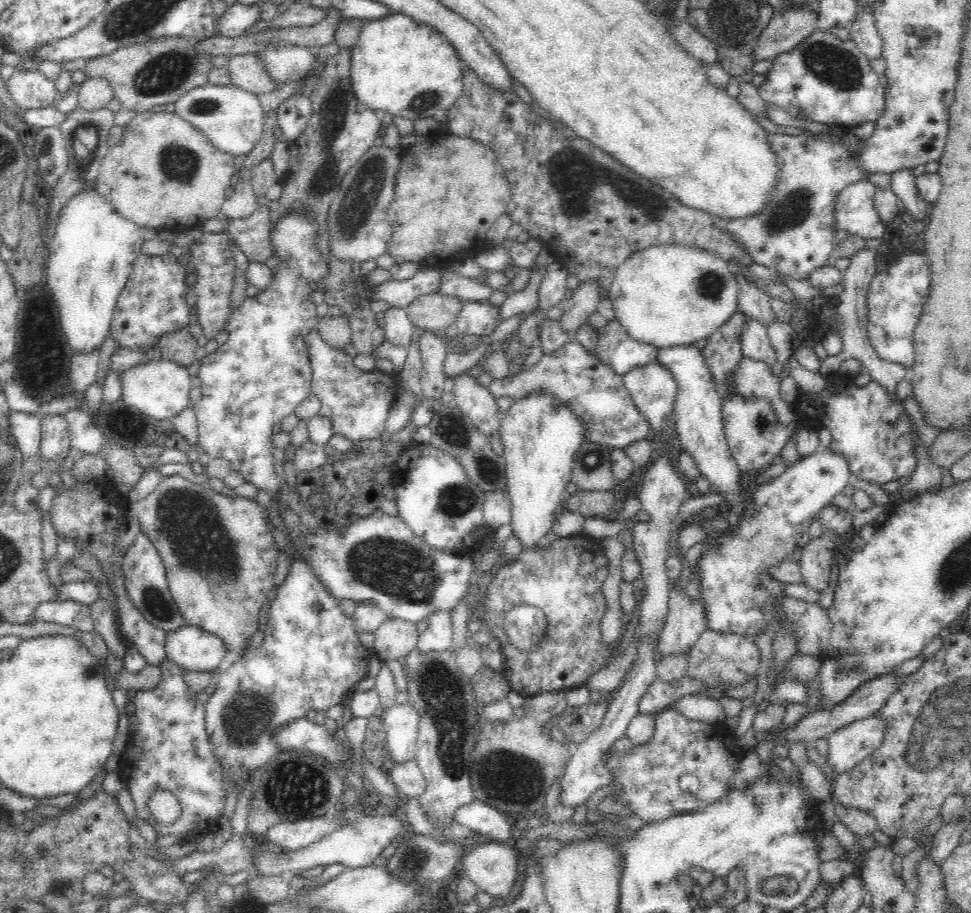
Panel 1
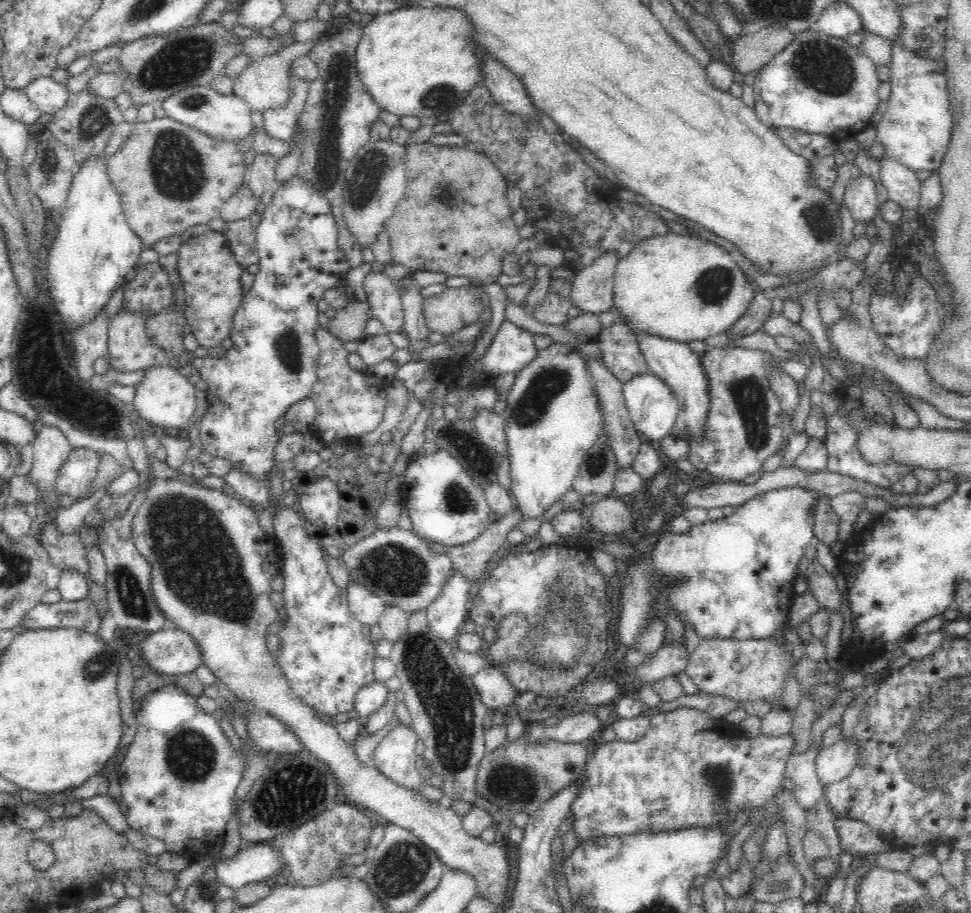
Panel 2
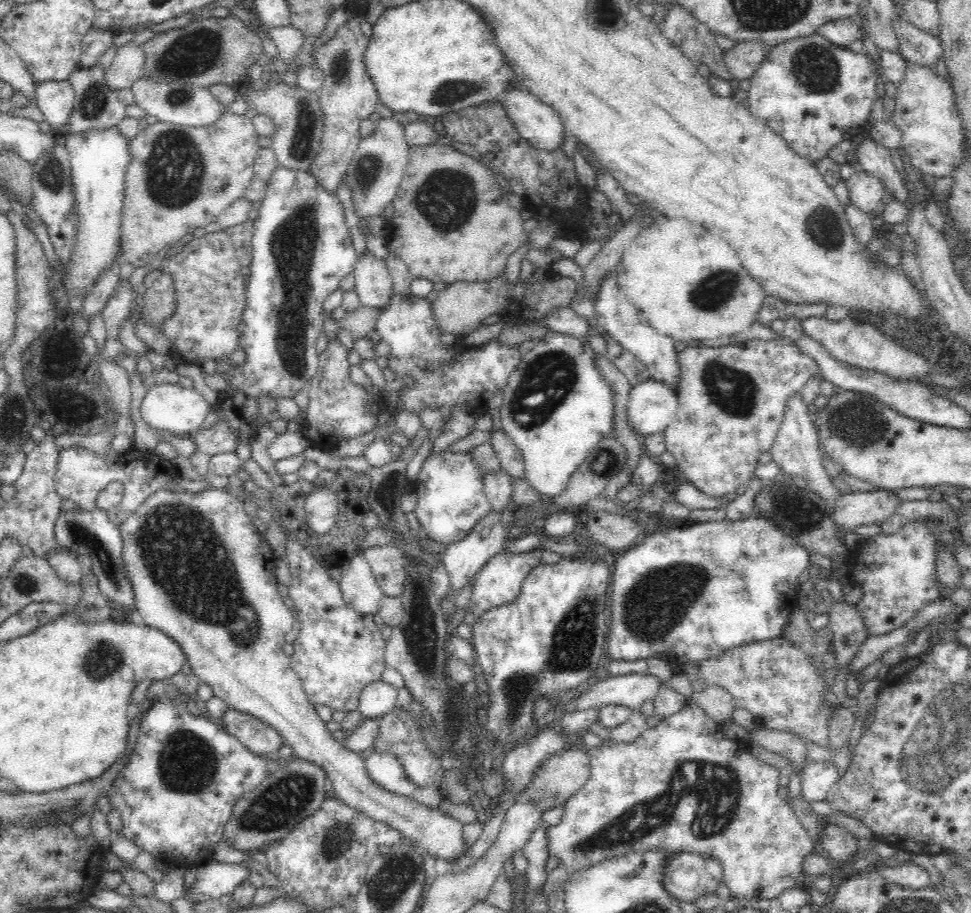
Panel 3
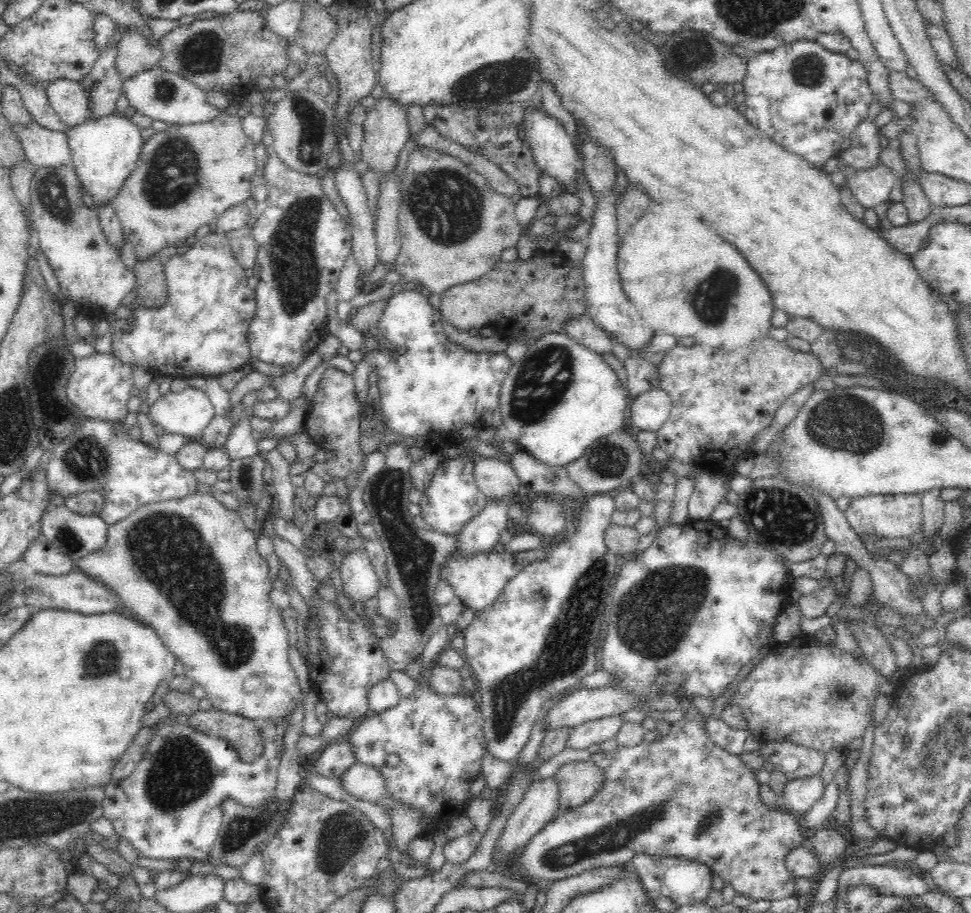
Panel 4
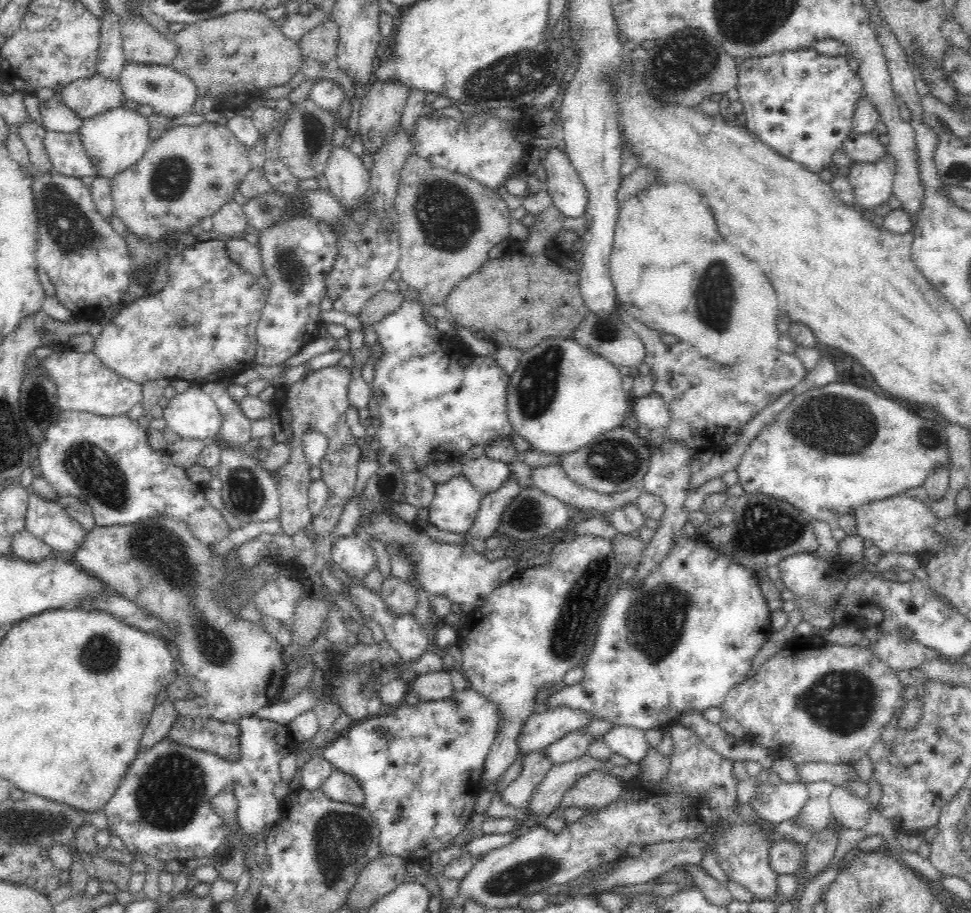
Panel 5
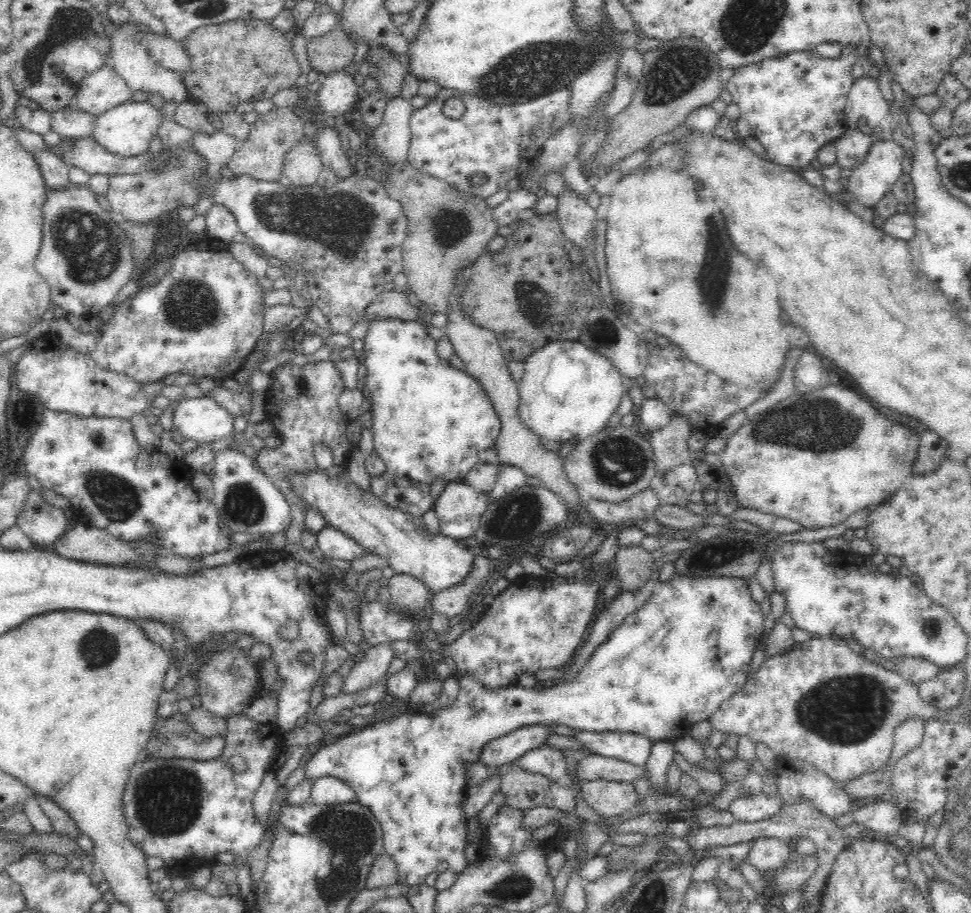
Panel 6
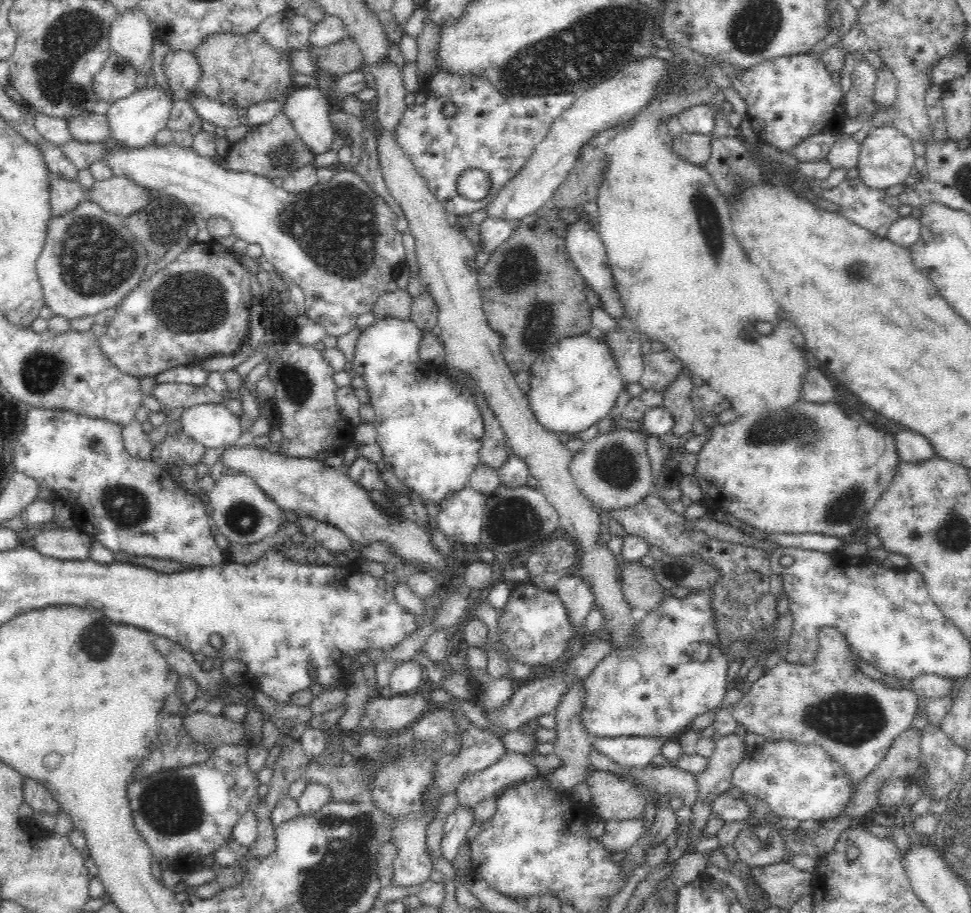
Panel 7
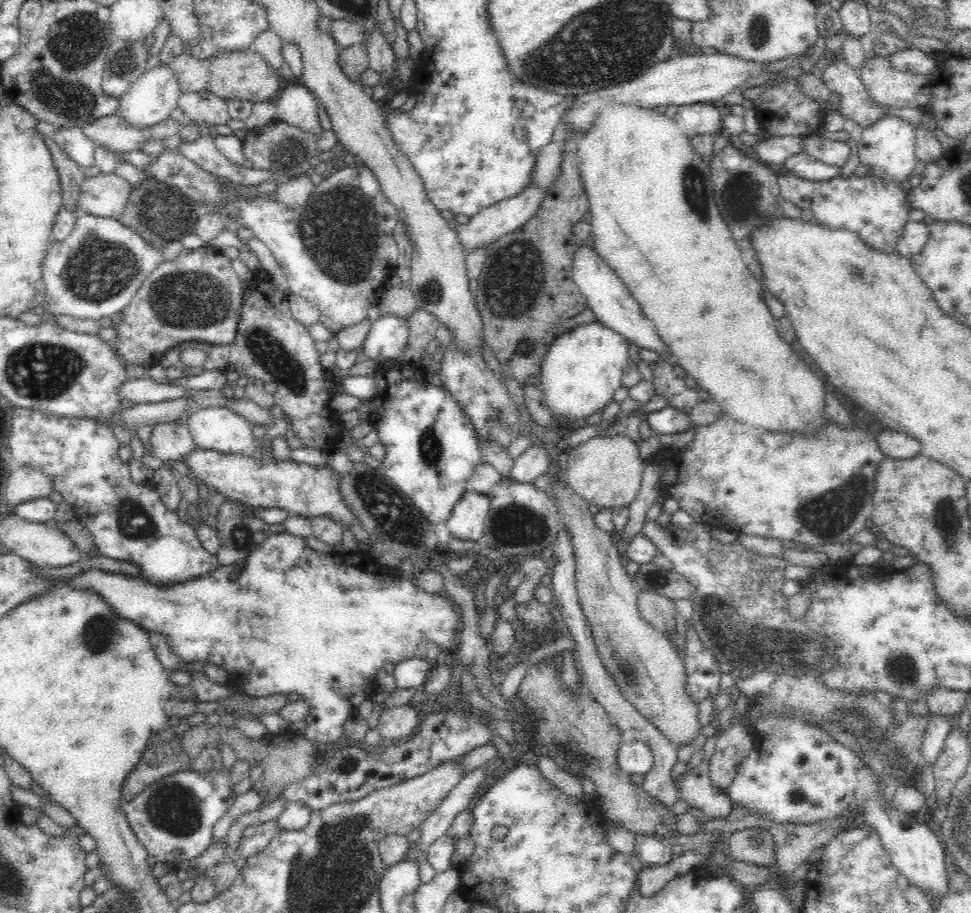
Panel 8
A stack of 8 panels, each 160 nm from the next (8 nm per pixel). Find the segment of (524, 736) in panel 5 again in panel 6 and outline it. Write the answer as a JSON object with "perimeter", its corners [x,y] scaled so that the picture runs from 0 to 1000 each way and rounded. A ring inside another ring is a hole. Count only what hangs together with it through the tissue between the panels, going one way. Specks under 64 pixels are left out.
{"perimeter":[[[561,793],[532,797],[497,817],[493,835],[503,841],[515,841],[532,832],[542,824],[555,819],[566,804],[568,804],[566,794]]]}

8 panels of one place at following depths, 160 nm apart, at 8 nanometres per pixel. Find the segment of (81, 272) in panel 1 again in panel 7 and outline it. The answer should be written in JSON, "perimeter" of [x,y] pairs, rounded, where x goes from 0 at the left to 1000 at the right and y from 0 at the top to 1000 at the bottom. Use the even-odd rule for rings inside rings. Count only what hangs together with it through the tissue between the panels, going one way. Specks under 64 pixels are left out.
{"perimeter":[[[162,92],[158,95],[149,94],[138,99],[130,107],[114,113],[109,126],[117,153],[128,156],[132,163],[159,158],[161,146],[171,140],[180,110],[178,104],[173,101],[174,97],[169,97]]]}

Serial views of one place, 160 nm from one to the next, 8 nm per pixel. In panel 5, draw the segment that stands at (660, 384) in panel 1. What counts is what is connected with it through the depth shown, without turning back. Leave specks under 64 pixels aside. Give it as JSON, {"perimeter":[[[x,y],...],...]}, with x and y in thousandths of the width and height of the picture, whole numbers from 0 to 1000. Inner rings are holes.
{"perimeter":[[[679,432],[657,436],[648,453],[657,458],[657,464],[669,471],[683,471],[690,463],[690,449]]]}

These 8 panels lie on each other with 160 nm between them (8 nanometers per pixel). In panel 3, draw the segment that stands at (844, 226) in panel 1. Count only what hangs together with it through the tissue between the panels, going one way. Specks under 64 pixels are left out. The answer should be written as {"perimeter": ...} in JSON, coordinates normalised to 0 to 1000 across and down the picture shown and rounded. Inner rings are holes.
{"perimeter":[[[884,187],[870,197],[870,204],[874,210],[874,219],[884,230],[898,235],[909,227],[908,215],[913,208],[905,195],[892,187]]]}

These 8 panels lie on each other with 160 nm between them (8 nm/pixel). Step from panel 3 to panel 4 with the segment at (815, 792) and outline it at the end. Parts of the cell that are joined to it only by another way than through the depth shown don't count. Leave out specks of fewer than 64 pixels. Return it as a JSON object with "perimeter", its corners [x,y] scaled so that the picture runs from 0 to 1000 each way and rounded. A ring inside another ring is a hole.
{"perimeter":[[[842,851],[812,855],[803,869],[801,887],[824,894],[838,883],[849,865],[850,861]]]}

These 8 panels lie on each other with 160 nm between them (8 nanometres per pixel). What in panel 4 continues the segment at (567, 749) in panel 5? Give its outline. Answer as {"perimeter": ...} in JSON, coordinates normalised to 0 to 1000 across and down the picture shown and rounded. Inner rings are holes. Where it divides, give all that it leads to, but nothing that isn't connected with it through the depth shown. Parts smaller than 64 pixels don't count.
{"perimeter":[[[634,783],[596,793],[587,800],[582,819],[602,823],[605,826],[605,821],[610,815],[616,816],[628,808],[633,808],[641,792],[639,783]]]}

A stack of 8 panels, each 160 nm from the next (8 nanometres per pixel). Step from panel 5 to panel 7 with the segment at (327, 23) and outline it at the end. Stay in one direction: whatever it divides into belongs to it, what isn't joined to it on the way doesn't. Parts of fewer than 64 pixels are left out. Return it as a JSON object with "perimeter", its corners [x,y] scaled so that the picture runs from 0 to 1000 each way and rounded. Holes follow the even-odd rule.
{"perimeter":[[[360,39],[346,48],[326,53],[322,58],[329,78],[340,79],[347,84],[371,77],[375,70],[371,51]]]}

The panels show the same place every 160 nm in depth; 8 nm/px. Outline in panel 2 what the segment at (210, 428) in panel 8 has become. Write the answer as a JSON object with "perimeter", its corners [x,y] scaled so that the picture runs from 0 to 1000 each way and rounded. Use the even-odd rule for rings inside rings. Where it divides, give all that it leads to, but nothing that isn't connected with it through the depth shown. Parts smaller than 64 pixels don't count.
{"perimeter":[[[153,402],[148,414],[139,423],[139,436],[136,444],[146,456],[147,461],[168,468],[176,473],[193,469],[203,449],[202,425],[180,402]]]}

